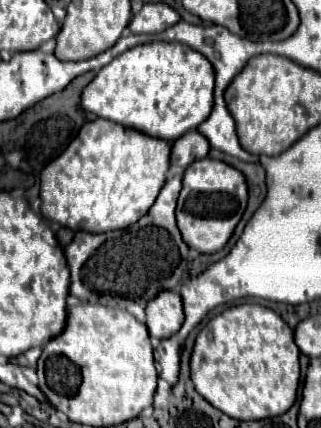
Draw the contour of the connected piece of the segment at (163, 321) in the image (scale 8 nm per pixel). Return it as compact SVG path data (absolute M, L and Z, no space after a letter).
M159 292L147 302L147 330L151 338L171 338L183 324L183 302L177 292Z

